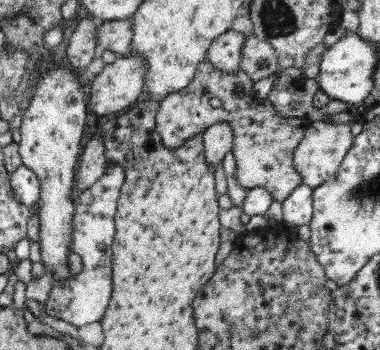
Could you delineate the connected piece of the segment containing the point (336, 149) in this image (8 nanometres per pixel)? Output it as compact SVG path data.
M313 120L305 132L301 142L297 144L293 152L293 163L301 182L312 189L321 186L337 174L345 154L349 152L353 144L353 134L351 134L352 123L335 124L329 121Z

